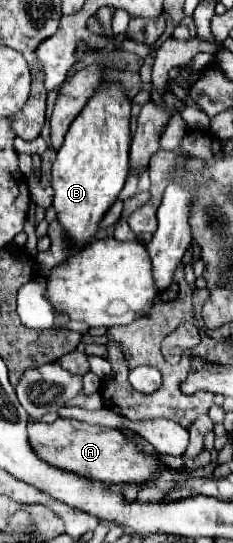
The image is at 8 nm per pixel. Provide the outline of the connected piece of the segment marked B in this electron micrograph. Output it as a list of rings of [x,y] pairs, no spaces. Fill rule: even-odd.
[[[102,83],[88,99],[84,111],[72,121],[64,145],[54,161],[54,203],[58,221],[74,239],[84,245],[96,231],[104,213],[116,201],[126,183],[130,151],[130,99],[116,83]]]

